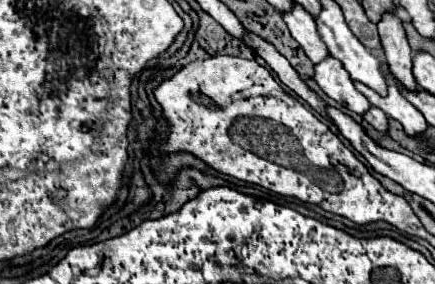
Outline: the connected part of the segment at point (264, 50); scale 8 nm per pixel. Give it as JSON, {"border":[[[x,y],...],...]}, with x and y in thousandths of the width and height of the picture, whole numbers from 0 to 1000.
{"border":[[[561,137],[561,151],[570,158],[570,165],[579,165],[621,236],[625,236],[625,250],[639,264],[639,278],[657,299],[657,306],[667,306],[680,335],[690,335],[722,391],[731,391],[740,412],[749,412],[740,391],[740,349],[731,349],[731,335],[726,327],[717,327],[717,320],[708,320],[708,306],[703,306],[703,292],[685,271],[685,257],[671,243],[671,229],[657,215],[657,201],[648,201],[634,173],[630,173],[630,158],[621,158],[621,151],[607,151],[607,144],[584,144],[579,151],[579,137]]]}

